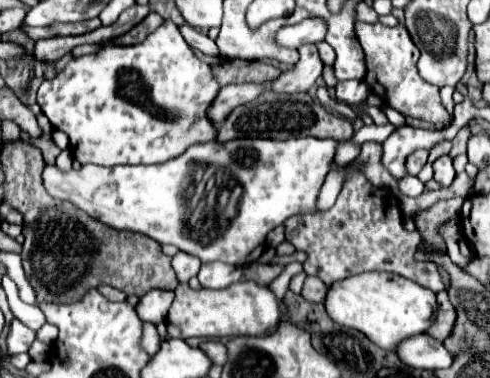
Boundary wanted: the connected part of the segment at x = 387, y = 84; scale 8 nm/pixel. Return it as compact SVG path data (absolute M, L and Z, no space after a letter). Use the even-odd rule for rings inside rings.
M357 21L355 23L355 37L359 39L363 51L365 51L365 63L367 63L367 73L365 73L365 83L367 87L385 99L385 103L393 109L397 109L405 117L421 119L433 125L449 125L451 115L445 111L439 99L439 89L431 83L425 83L419 73L417 73L417 59L419 59L419 49L411 41L407 29L403 25L397 27L385 27L381 23L367 25Z

